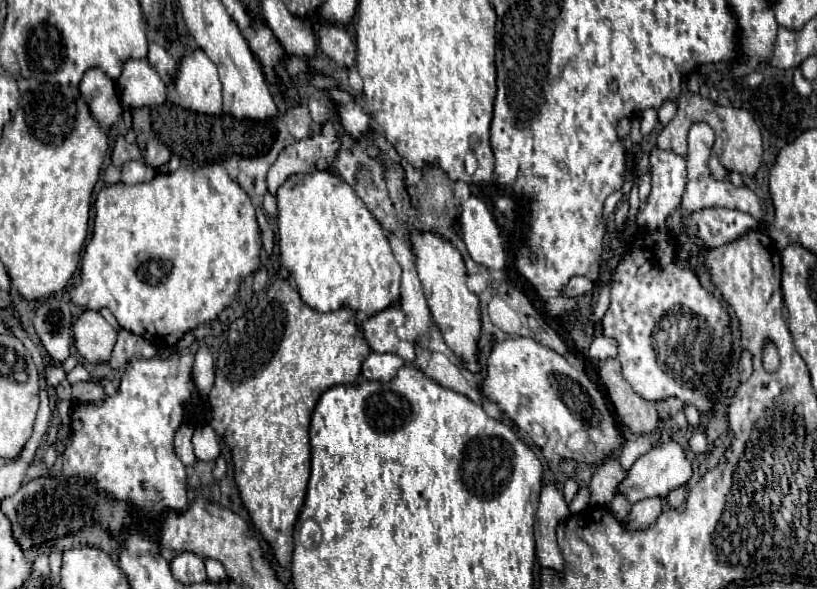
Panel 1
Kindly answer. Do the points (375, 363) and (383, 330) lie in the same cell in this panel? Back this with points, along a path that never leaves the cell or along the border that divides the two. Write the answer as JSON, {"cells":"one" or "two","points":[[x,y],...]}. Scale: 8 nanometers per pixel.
{"cells":"two","points":[[370,352],[382,354],[390,353],[393,355],[398,355],[399,357],[402,357],[404,359],[404,362],[406,364]]}

